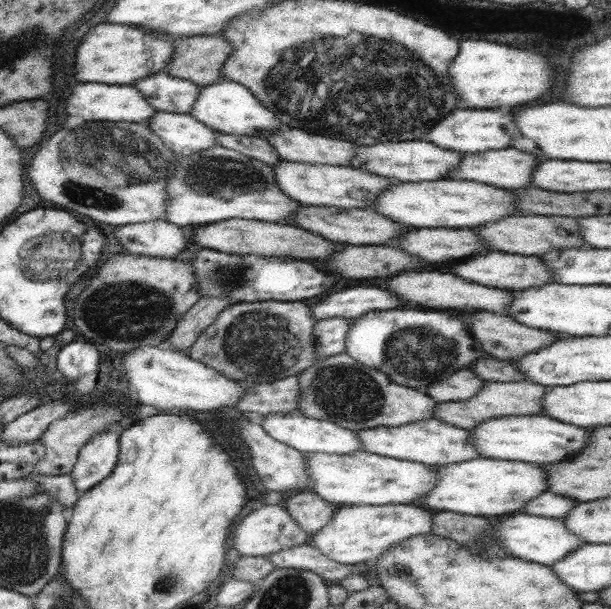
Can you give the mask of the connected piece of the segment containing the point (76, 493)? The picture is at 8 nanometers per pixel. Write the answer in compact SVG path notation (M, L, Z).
M35 472L28 475L27 479L39 483L41 489L45 490L45 494L49 494L51 498L60 501L67 509L74 509L78 504L79 497L85 493L75 487L75 481L73 481L71 474L39 475L39 473Z

